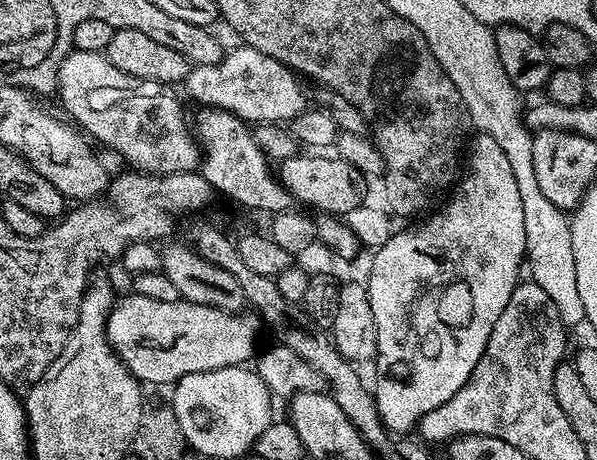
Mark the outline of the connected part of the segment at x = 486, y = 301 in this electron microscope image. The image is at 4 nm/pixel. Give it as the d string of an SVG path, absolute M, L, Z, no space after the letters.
M480 133L474 134L474 136L474 139L473 136L471 139L473 156L469 159L470 175L465 180L462 178L456 184L455 190L452 192L454 195L450 197L449 204L441 208L438 206L432 214L425 217L430 217L430 219L422 218L417 221L422 221L422 223L417 223L414 227L405 227L402 231L401 228L394 230L390 239L372 252L373 264L369 267L367 286L371 301L371 313L375 313L375 329L377 330L375 398L379 417L383 421L383 425L387 425L389 431L412 432L412 427L414 430L420 424L423 415L431 413L431 409L439 409L439 405L451 401L451 397L455 397L455 393L459 393L459 389L463 389L463 385L471 377L475 365L479 365L479 357L483 357L483 349L487 349L487 337L491 337L491 329L495 329L495 321L499 321L499 313L503 313L503 309L507 309L507 301L511 301L511 293L517 288L519 282L517 274L523 271L525 230L523 229L523 201L519 201L519 185L511 173L511 165L507 162L507 153L503 153L503 148L497 144L495 137Z

